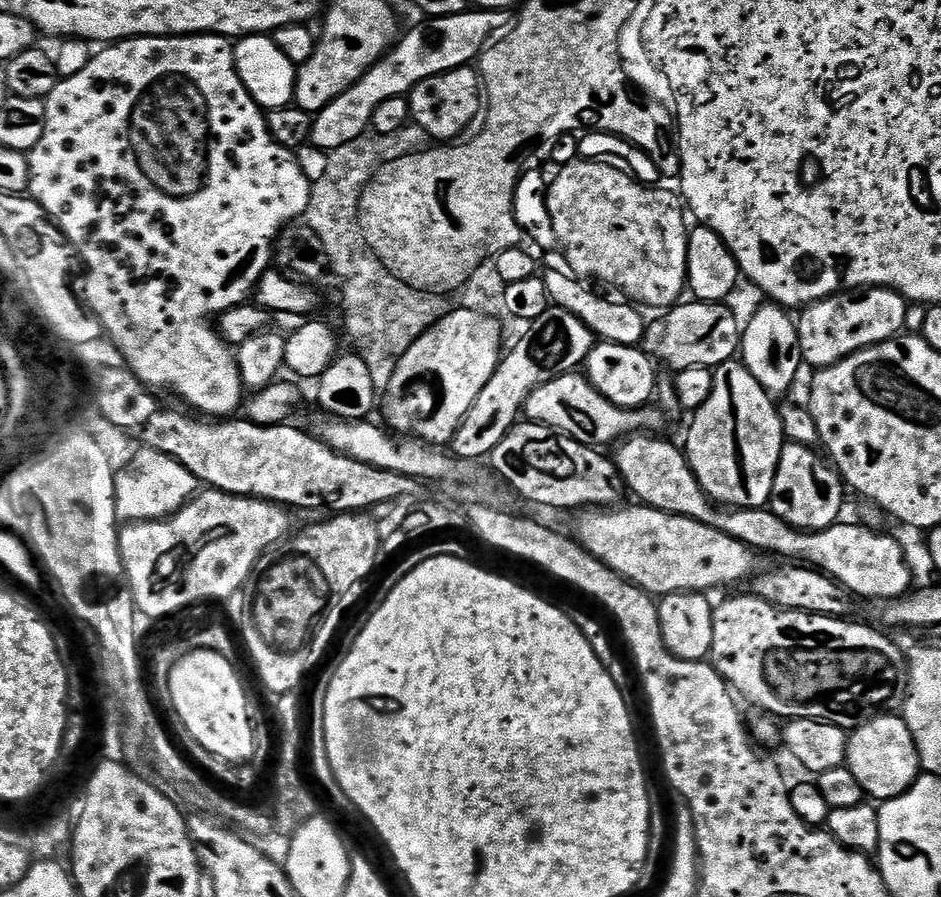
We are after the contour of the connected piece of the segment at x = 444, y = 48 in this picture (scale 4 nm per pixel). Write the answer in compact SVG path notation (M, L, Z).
M469 10L446 18L425 19L420 23L424 24L409 32L407 29L402 39L393 44L377 64L372 64L370 70L366 70L366 74L362 74L362 78L350 86L350 90L338 94L334 102L315 113L311 138L315 147L331 150L341 148L352 140L359 140L369 131L375 111L382 102L399 96L407 97L412 88L418 86L418 82L434 78L434 74L471 65L489 44L508 33L514 23L514 16L508 10Z

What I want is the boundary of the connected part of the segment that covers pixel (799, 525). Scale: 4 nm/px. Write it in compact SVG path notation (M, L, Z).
M794 442L785 443L779 458L778 470L775 472L774 486L768 503L770 510L776 516L800 531L820 531L837 523L840 508L846 501L846 495L844 495L846 485L839 472L821 453L818 453L819 455L816 453L818 452L813 447Z

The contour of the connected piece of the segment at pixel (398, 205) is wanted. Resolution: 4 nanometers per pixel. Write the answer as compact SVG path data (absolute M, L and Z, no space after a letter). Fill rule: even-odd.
M496 132L484 136L484 140L468 138L463 142L431 146L424 152L397 155L392 159L392 168L384 168L376 176L376 184L368 188L368 196L362 197L368 240L384 256L384 264L396 276L403 276L408 286L443 291L445 286L460 284L460 279L468 276L468 271L476 268L484 256L493 254L494 249L521 247L522 233L514 210L515 190L521 177L512 152L508 152L508 136L496 136Z

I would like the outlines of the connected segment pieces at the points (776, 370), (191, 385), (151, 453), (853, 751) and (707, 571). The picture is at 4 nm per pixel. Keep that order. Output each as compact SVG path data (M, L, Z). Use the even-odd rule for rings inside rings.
M764 302L764 305L746 320L740 338L739 355L742 357L742 363L773 398L789 395L791 387L794 386L795 375L802 363L796 320L788 316L791 315L779 304Z
M205 34L203 36L138 36L134 40L121 40L113 43L111 46L104 48L95 53L90 62L90 66L84 67L79 74L63 77L56 83L54 90L50 90L50 94L44 100L46 106L46 130L42 130L42 139L38 141L38 146L34 146L31 152L27 153L28 157L28 192L33 200L36 200L44 208L44 213L48 219L63 232L64 237L68 239L69 244L76 250L76 255L82 261L82 268L88 273L84 276L84 292L82 288L82 296L86 301L87 307L93 316L100 322L100 327L116 343L118 351L124 355L123 363L141 382L150 390L156 388L165 388L168 392L173 392L176 396L181 396L185 400L189 409L195 410L197 413L203 414L208 418L232 418L237 415L236 412L241 411L242 401L246 396L246 389L240 383L240 371L236 365L236 354L230 345L225 342L223 336L214 327L215 321L223 312L229 312L232 308L237 308L240 304L245 303L255 293L256 283L262 278L262 274L269 271L270 265L274 260L274 245L278 237L283 233L289 224L297 223L307 213L308 203L310 202L310 194L312 193L313 181L306 178L306 174L302 174L302 166L296 160L296 152L291 148L282 146L268 129L268 121L265 113L254 102L254 98L250 98L250 94L246 90L246 86L242 86L242 82L236 73L236 54L234 44L229 37L213 36Z
M144 446L130 463L116 472L116 515L124 522L162 520L183 508L198 491L198 481L186 466L158 450Z
M903 715L873 716L871 720L865 720L859 728L851 729L846 767L850 774L854 774L854 778L858 778L865 797L883 802L901 796L922 774L918 750Z
M639 502L633 505L633 508L616 506L579 509L580 521L576 524L574 536L590 555L601 560L607 568L614 570L649 596L663 598L675 592L708 594L711 593L711 588L724 588L727 584L736 584L744 579L747 581L757 571L757 553L742 542L722 534L722 530L714 530L697 520L649 508Z

